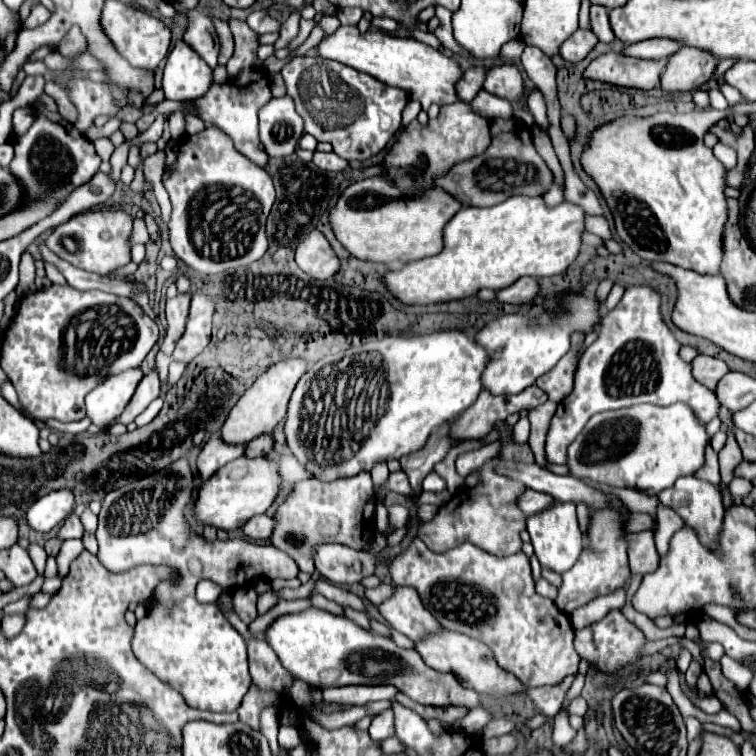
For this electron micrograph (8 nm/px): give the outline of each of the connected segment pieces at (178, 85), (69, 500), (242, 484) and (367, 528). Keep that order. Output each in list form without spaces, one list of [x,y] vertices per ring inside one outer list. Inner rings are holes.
[[[178,40],[166,58],[162,88],[168,100],[194,100],[212,86],[212,68],[184,42]]]
[[[62,488],[42,496],[42,500],[36,500],[26,516],[34,530],[50,532],[52,528],[62,524],[62,520],[72,512],[72,508],[74,508],[74,494],[68,488]]]
[[[240,456],[220,468],[202,484],[194,504],[194,518],[204,526],[222,528],[228,532],[238,530],[246,524],[246,520],[264,514],[272,506],[272,502],[280,494],[280,482],[282,478],[278,474],[278,468],[268,458],[262,456],[250,460],[246,456]]]
[[[362,472],[354,478],[346,478],[346,480],[336,480],[330,484],[318,482],[318,480],[302,480],[290,486],[290,492],[286,494],[284,502],[278,506],[276,514],[274,514],[274,532],[270,534],[270,542],[272,546],[276,546],[278,550],[286,552],[302,572],[312,574],[314,572],[314,548],[318,544],[344,544],[350,546],[354,550],[362,550],[374,536],[374,508],[376,508],[376,500],[374,500],[374,488],[372,488],[372,480],[368,472]]]

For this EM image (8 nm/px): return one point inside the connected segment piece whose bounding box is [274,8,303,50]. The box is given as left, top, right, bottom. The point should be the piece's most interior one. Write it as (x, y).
(290, 28)

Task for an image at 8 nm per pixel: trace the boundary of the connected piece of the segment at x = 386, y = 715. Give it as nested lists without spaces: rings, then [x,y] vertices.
[[[387,709],[372,718],[369,727],[369,735],[373,740],[383,741],[386,738],[393,737],[394,729],[394,712],[392,709]]]

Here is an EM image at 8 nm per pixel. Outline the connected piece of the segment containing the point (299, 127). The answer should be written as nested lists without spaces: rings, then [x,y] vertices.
[[[290,96],[272,98],[260,110],[260,140],[268,156],[290,156],[302,134],[304,120],[298,116]]]

